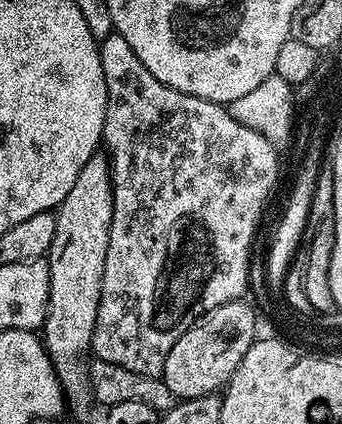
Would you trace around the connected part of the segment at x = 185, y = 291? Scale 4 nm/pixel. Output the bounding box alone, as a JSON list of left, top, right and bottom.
[91,34,279,377]

